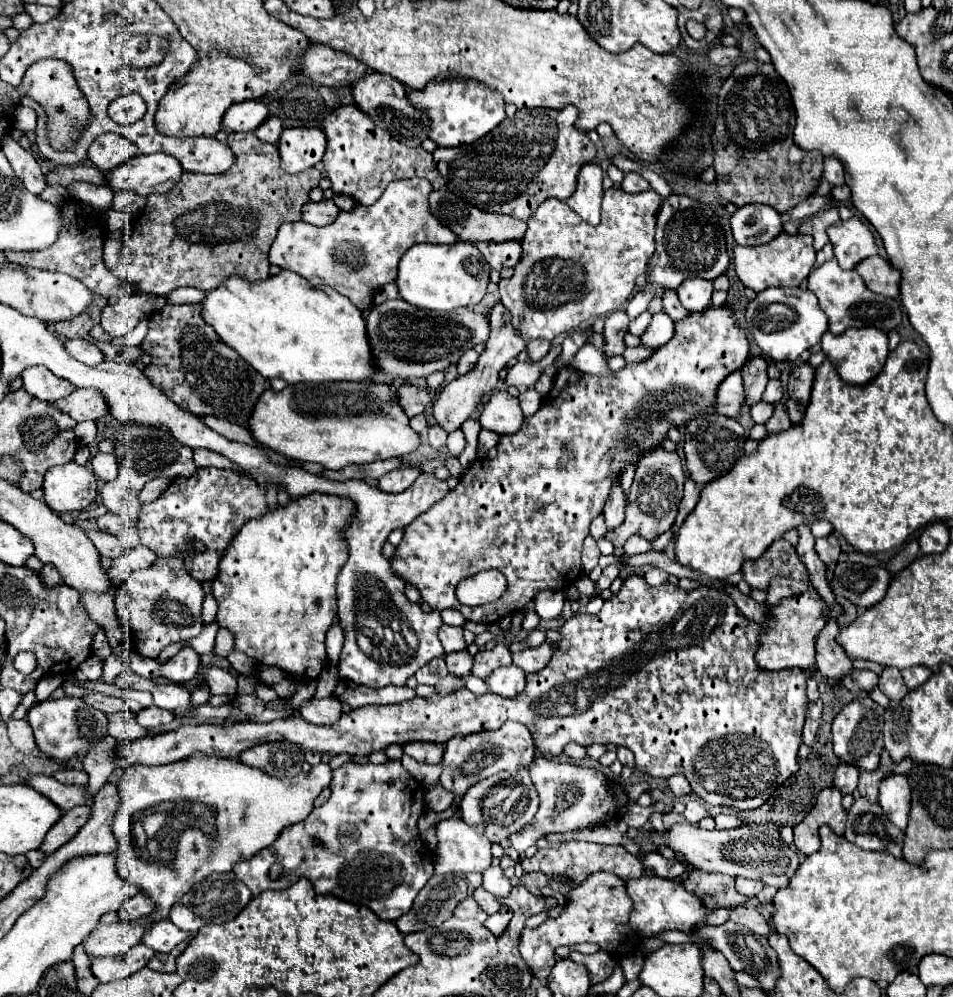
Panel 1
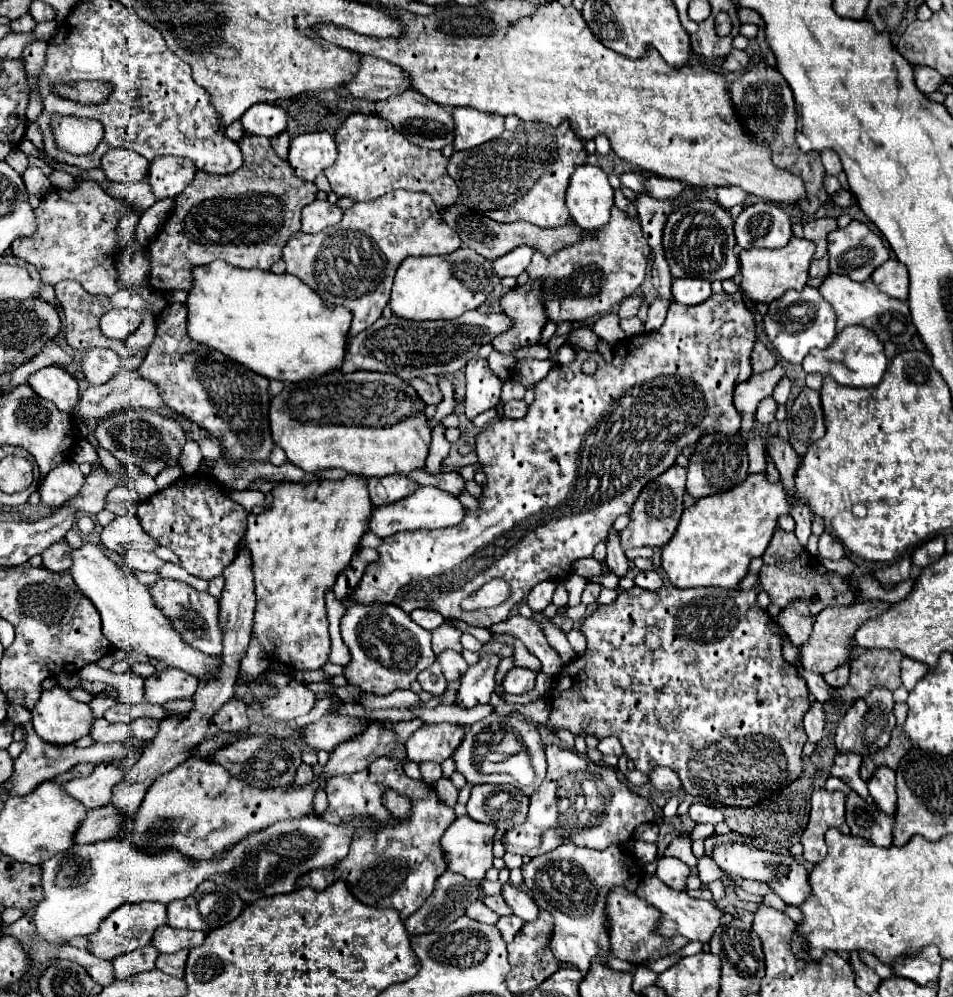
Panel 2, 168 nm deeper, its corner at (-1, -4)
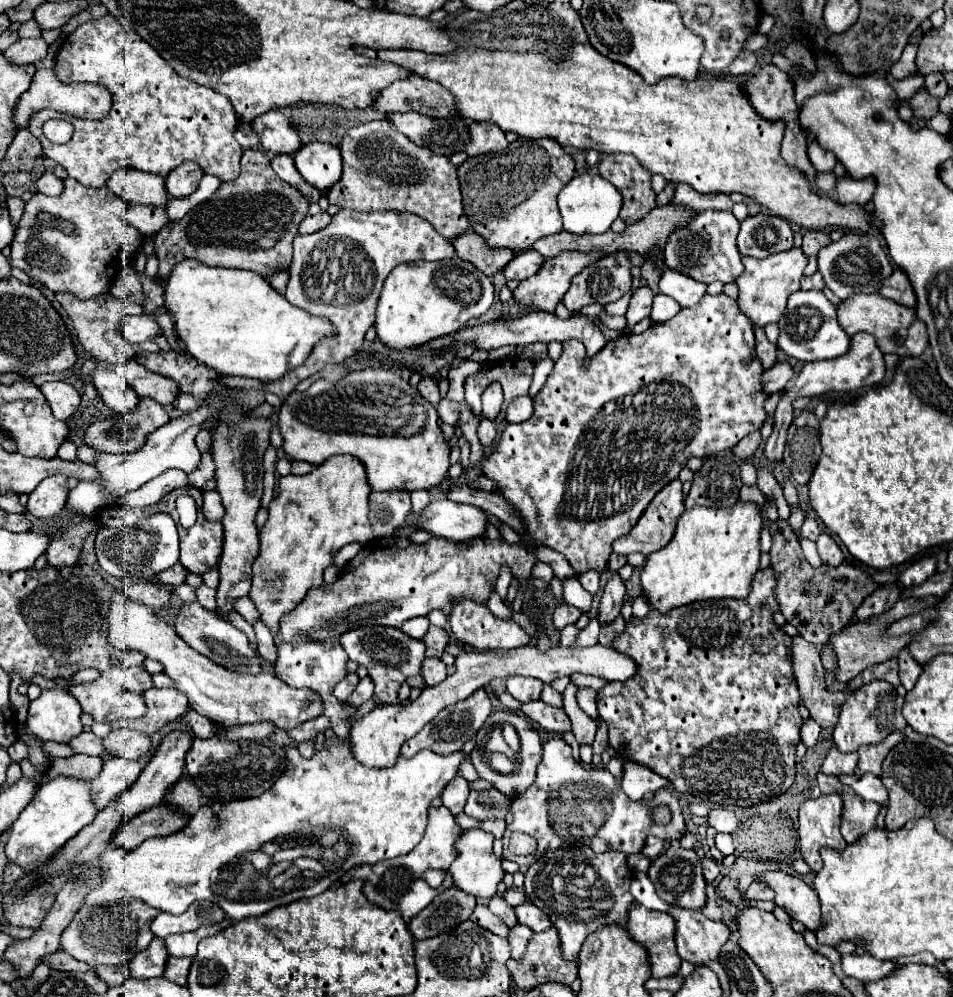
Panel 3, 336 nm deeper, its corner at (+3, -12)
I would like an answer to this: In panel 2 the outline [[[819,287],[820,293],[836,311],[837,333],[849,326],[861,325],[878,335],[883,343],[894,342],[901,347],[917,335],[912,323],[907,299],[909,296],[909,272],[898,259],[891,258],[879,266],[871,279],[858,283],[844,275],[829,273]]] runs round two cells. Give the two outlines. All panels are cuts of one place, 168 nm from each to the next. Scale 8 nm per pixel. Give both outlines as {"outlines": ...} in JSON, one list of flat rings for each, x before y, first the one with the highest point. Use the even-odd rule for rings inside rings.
{"outlines":[[[891,258,879,266,871,276,878,289,890,297,907,301,909,296,909,272,898,259]],[[829,273,823,281,824,283,819,287,820,293,836,311,837,333,842,332,846,327,861,325,878,335,883,343,894,342,899,347,910,342,917,335,917,328,912,323,907,301,884,294,872,279,858,283,847,276]]]}

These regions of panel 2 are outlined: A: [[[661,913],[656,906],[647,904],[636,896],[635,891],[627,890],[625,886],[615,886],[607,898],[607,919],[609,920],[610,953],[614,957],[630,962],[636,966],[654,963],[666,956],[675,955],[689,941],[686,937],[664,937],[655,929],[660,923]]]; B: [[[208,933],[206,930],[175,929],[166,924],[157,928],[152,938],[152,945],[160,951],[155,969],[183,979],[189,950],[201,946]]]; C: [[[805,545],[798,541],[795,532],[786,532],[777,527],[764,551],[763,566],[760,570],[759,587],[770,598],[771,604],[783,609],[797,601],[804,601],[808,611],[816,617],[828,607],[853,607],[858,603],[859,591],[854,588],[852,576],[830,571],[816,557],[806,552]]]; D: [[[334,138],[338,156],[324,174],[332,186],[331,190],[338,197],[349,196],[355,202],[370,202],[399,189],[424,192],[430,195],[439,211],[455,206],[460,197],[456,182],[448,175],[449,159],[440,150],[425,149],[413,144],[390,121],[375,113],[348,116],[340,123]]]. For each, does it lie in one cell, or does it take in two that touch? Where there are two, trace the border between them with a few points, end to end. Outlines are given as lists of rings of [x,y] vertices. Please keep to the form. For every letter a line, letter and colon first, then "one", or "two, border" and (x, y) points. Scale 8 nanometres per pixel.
A: one
B: two, border (188, 951), (182, 948), (172, 953), (160, 953)
C: one
D: one

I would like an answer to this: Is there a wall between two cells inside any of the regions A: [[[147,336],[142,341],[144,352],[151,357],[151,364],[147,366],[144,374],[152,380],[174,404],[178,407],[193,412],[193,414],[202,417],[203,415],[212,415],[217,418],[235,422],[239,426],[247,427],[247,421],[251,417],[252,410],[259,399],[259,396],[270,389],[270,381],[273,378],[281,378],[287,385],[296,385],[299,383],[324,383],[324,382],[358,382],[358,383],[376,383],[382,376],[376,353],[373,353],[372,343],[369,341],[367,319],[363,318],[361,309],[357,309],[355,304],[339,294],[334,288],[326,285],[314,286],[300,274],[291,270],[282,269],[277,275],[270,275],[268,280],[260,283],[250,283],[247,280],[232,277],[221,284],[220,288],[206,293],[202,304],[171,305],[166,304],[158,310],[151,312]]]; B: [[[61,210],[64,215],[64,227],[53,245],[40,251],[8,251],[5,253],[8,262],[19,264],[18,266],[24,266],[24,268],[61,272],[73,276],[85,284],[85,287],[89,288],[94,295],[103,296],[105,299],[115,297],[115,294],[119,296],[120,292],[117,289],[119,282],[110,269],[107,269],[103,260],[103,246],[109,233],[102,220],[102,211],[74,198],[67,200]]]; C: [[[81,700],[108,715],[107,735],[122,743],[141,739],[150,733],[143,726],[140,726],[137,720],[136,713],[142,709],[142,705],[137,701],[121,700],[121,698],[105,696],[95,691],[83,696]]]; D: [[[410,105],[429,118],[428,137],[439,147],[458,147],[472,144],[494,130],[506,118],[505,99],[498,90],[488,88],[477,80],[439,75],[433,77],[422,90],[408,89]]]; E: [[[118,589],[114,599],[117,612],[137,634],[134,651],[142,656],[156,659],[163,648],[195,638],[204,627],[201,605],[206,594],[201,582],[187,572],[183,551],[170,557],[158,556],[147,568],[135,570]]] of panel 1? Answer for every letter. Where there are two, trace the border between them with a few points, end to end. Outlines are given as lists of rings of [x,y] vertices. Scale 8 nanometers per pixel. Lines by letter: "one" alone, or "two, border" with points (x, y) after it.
A: two, border (201, 304), (201, 316), (213, 328), (220, 339), (269, 381)
B: one
C: two, border (135, 713), (121, 710), (108, 715)
D: one
E: one

